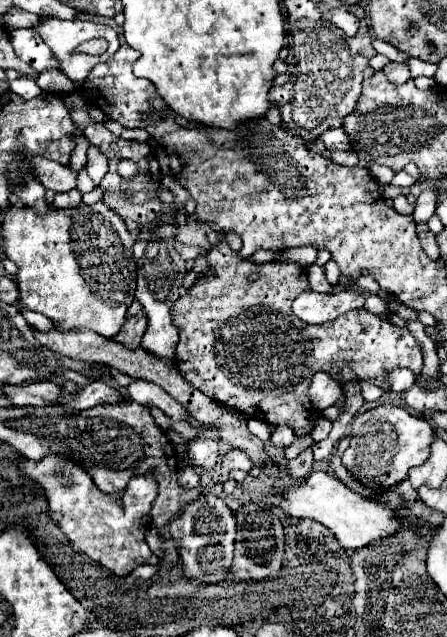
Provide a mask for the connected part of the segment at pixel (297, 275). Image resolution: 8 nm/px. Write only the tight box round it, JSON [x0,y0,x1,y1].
[172,240,422,436]

